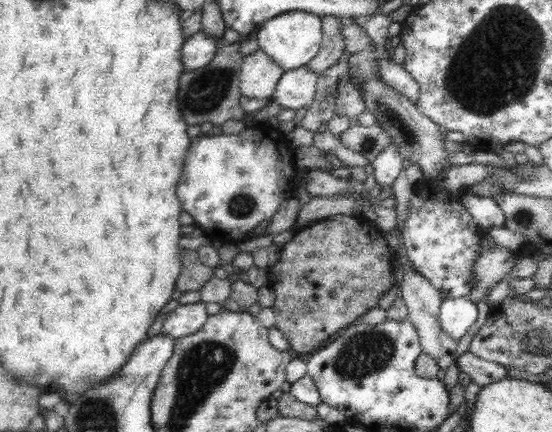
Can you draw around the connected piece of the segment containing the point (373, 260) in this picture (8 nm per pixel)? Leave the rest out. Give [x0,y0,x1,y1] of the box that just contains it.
[268,214,393,354]

